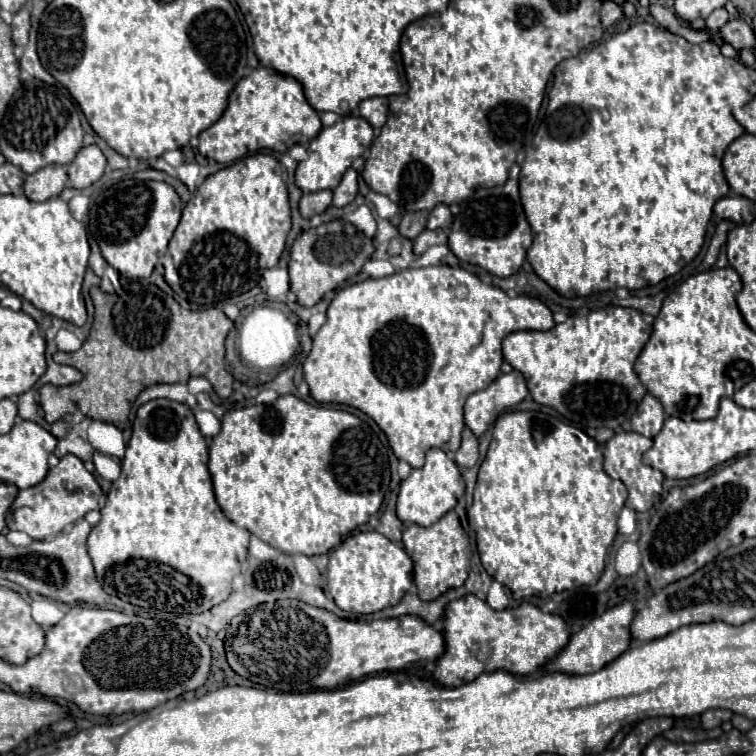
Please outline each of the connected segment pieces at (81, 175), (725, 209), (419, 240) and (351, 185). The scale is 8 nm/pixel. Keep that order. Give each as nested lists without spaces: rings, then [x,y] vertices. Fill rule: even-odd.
[[[91,144],[91,146],[83,146],[75,160],[67,166],[67,176],[69,176],[69,184],[77,190],[83,190],[83,188],[89,188],[91,184],[95,184],[103,170],[107,166],[107,160],[103,156],[103,152]]]
[[[725,196],[721,198],[713,212],[723,218],[723,220],[731,220],[735,224],[751,224],[755,220],[755,208],[753,202],[743,198],[743,196]]]
[[[423,230],[415,240],[413,240],[413,252],[419,256],[427,248],[435,244],[447,244],[447,232],[445,230]]]
[[[349,168],[341,180],[341,184],[333,190],[333,206],[335,208],[343,208],[347,204],[351,204],[357,196],[357,172],[353,168]]]

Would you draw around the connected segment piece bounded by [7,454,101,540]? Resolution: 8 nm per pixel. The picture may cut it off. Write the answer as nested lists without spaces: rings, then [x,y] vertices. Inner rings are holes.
[[[67,454],[59,460],[55,468],[49,468],[43,482],[37,486],[31,486],[27,490],[19,490],[15,502],[11,504],[11,510],[7,514],[7,528],[19,530],[29,534],[33,540],[43,540],[49,534],[59,534],[65,526],[77,522],[83,518],[89,510],[97,508],[97,500],[101,496],[101,488],[91,472],[83,466],[83,462]]]

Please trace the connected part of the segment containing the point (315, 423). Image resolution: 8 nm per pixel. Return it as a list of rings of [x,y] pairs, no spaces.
[[[285,394],[279,396],[273,404],[255,404],[255,406],[247,406],[247,408],[237,408],[237,410],[229,410],[225,412],[223,420],[221,420],[221,432],[217,436],[211,438],[209,444],[209,472],[213,476],[213,486],[215,486],[215,498],[223,510],[223,514],[235,522],[241,528],[247,528],[253,536],[261,538],[263,542],[271,544],[273,548],[285,552],[285,554],[305,554],[305,556],[317,556],[317,554],[327,554],[329,550],[333,550],[337,544],[341,544],[341,540],[357,526],[365,524],[369,520],[369,516],[377,514],[383,502],[383,496],[387,492],[391,474],[389,474],[389,460],[387,460],[387,450],[385,446],[373,438],[371,442],[371,434],[367,430],[363,430],[363,422],[345,412],[345,410],[335,410],[335,408],[323,408],[323,406],[311,406],[303,400],[299,400],[293,394]]]

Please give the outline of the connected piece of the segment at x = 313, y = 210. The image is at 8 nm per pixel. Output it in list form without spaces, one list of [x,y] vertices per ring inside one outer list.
[[[321,190],[321,192],[311,192],[311,194],[303,194],[301,202],[299,202],[299,212],[303,218],[311,218],[315,214],[325,212],[325,208],[331,204],[331,192],[329,190]]]

